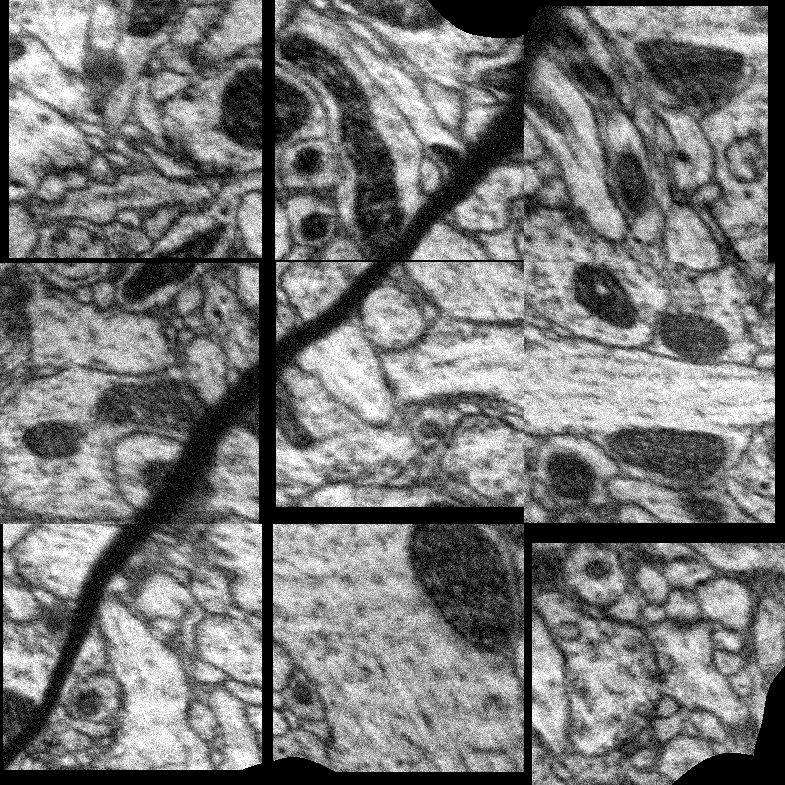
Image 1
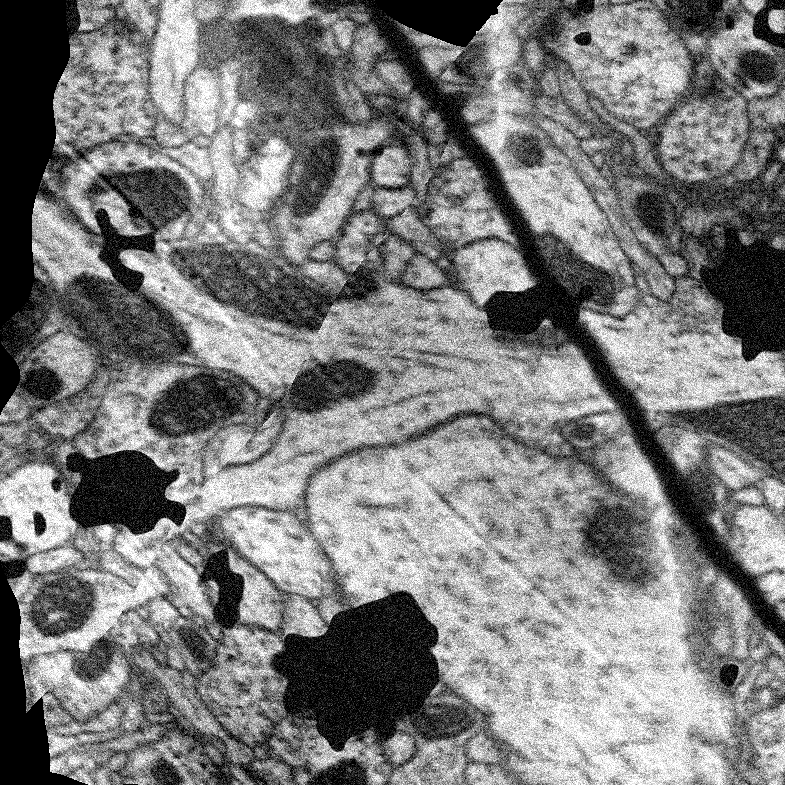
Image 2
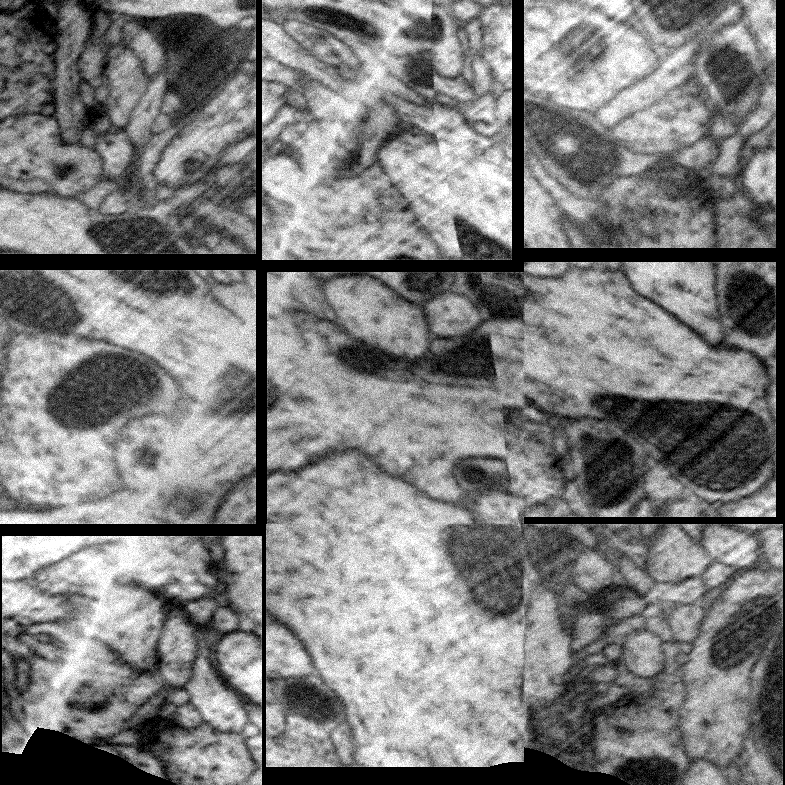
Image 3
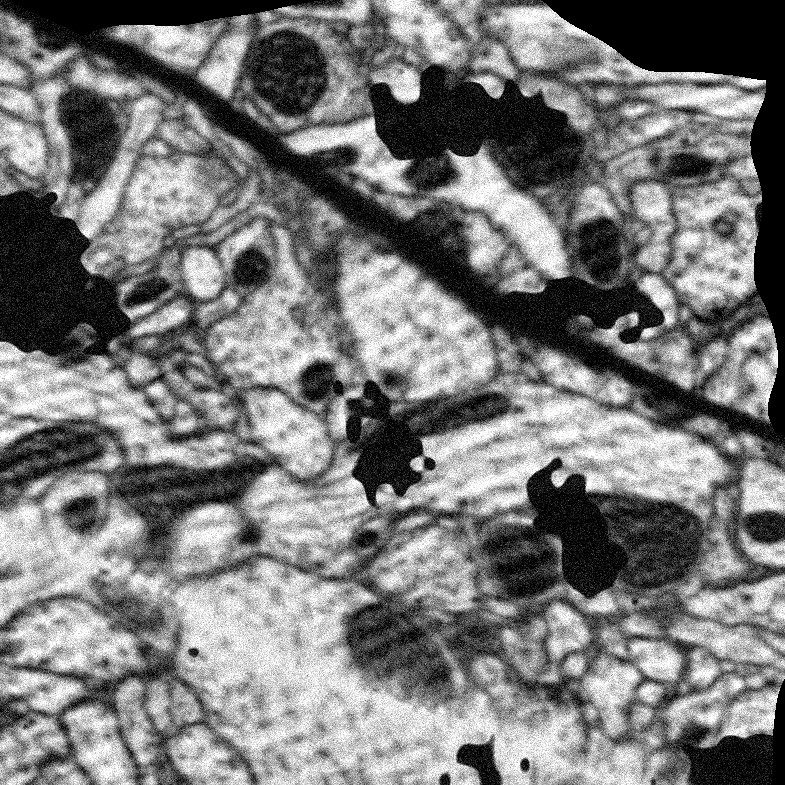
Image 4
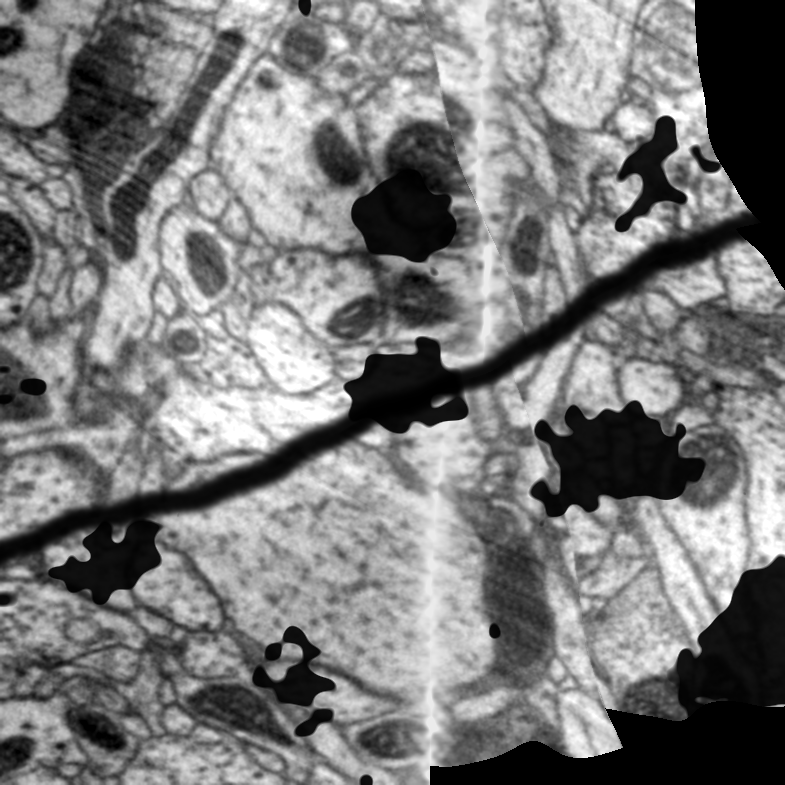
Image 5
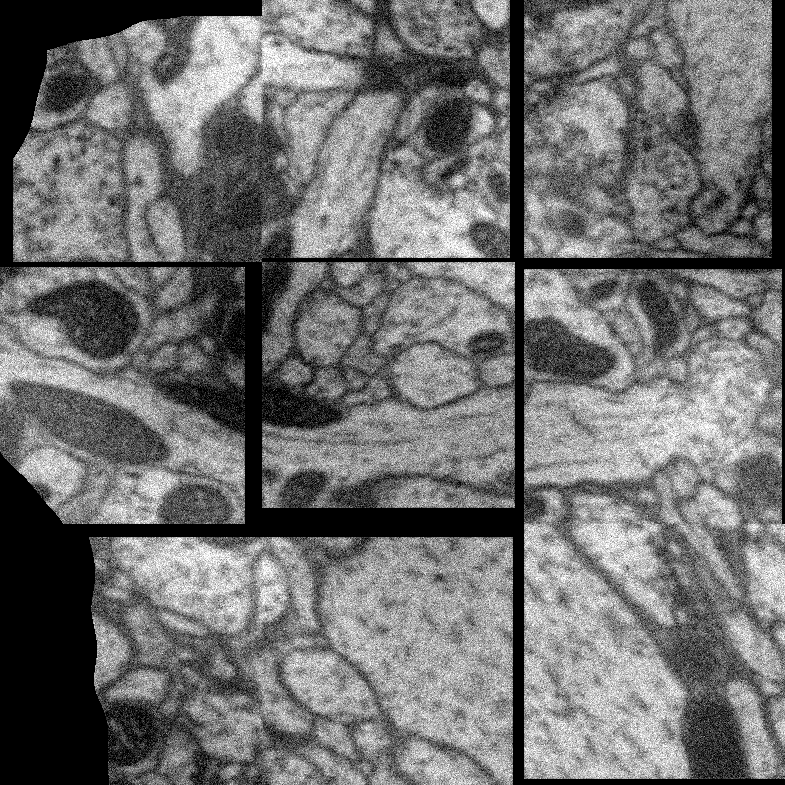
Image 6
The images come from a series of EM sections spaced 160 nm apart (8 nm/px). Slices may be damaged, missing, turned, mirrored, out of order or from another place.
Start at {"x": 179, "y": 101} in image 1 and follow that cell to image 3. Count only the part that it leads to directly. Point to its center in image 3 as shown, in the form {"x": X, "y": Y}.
{"x": 198, "y": 146}

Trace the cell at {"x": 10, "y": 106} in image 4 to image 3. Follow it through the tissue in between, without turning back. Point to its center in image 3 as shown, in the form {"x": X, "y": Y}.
{"x": 140, "y": 39}

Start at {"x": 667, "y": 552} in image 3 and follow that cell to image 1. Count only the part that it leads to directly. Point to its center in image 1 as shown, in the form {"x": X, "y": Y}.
{"x": 696, "y": 683}

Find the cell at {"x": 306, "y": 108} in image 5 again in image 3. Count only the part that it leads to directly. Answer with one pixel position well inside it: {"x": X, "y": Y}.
{"x": 489, "y": 217}

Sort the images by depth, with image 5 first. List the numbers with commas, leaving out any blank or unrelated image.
5, 6, 2, 3, 4, 1

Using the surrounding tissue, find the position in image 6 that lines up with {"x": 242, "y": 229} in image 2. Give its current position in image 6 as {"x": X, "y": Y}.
{"x": 186, "y": 348}

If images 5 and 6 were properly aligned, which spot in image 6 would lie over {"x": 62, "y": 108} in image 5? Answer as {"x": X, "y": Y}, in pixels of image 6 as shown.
{"x": 218, "y": 176}

